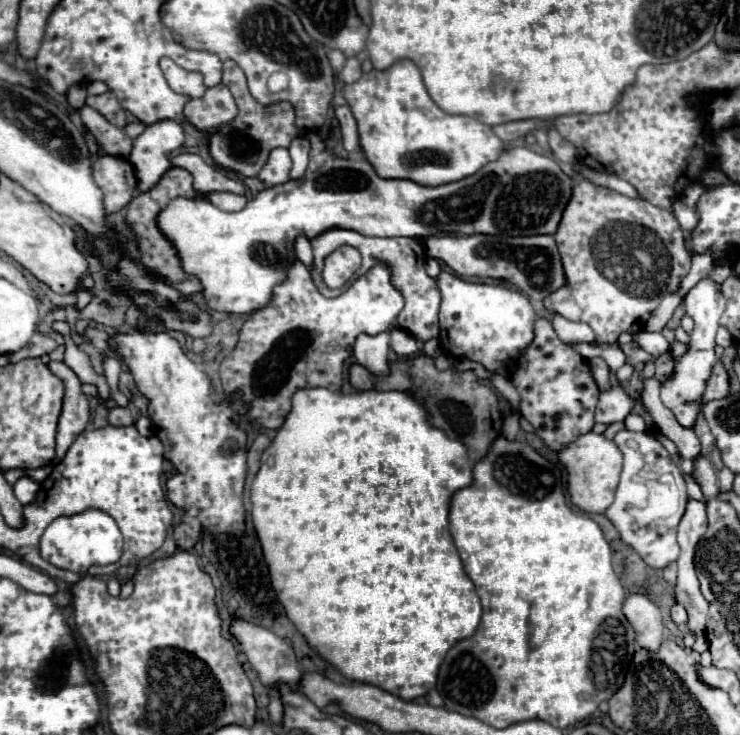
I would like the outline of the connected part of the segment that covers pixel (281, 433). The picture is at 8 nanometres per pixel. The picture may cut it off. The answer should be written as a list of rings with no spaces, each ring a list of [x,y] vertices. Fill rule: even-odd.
[[[304,388],[292,398],[292,410],[284,426],[276,432],[272,444],[264,450],[260,458],[260,470],[250,488],[252,500],[252,522],[260,538],[266,564],[272,576],[272,588],[280,604],[286,610],[290,622],[304,634],[308,644],[318,650],[330,664],[334,664],[346,678],[380,686],[382,690],[396,694],[404,700],[414,700],[424,696],[438,676],[438,668],[446,652],[458,642],[472,636],[480,624],[482,604],[474,590],[472,580],[468,580],[462,560],[454,548],[452,536],[448,532],[448,512],[454,492],[470,486],[474,482],[472,466],[468,460],[468,448],[444,434],[444,430],[432,426],[428,410],[402,390],[362,390],[352,394],[336,394],[326,388]]]

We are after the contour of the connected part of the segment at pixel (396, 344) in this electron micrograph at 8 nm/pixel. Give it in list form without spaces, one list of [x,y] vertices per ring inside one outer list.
[[[394,328],[390,332],[390,346],[400,356],[410,356],[410,354],[416,354],[418,352],[416,338],[412,334],[408,334],[406,330],[400,330],[400,328]]]

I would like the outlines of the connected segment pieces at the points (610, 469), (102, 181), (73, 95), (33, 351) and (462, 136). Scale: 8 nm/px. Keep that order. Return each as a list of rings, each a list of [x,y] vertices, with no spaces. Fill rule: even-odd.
[[[588,432],[564,450],[560,450],[558,456],[568,470],[568,492],[572,502],[588,514],[604,514],[614,500],[614,492],[622,470],[622,454],[616,442],[608,440],[604,434]]]
[[[100,156],[92,162],[92,178],[104,194],[106,214],[114,214],[124,208],[136,190],[136,172],[130,162],[116,156]]]
[[[82,84],[70,86],[70,88],[68,88],[68,92],[66,92],[66,98],[68,98],[70,106],[72,106],[74,110],[78,110],[78,108],[82,108],[82,106],[84,106],[84,100],[86,100],[86,88],[84,88]]]
[[[34,334],[32,340],[28,342],[28,346],[24,346],[22,350],[14,352],[8,356],[8,360],[12,364],[24,360],[24,358],[32,358],[32,356],[42,356],[42,354],[50,354],[58,344],[50,338],[50,336],[44,336],[44,334]]]
[[[398,60],[386,70],[366,72],[354,84],[346,84],[342,94],[358,122],[360,142],[370,144],[370,162],[382,178],[408,178],[424,186],[440,186],[472,176],[504,150],[504,142],[490,126],[440,110],[428,96],[412,60]]]

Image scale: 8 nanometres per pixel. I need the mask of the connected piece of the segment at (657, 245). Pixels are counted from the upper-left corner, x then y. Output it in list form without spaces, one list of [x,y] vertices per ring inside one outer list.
[[[586,178],[574,184],[572,198],[564,210],[554,238],[568,282],[564,288],[550,294],[544,300],[544,306],[548,308],[548,312],[560,314],[566,320],[588,324],[596,334],[596,342],[600,344],[616,344],[622,332],[638,334],[640,330],[644,330],[646,320],[656,310],[662,296],[674,292],[690,270],[690,254],[686,248],[684,232],[680,230],[680,224],[670,210],[652,206],[642,198],[626,198],[614,190],[596,186]]]

